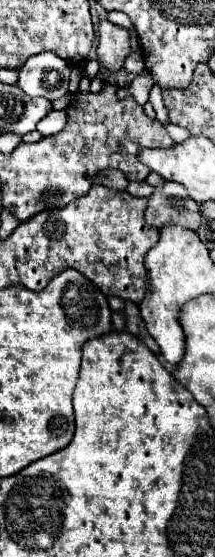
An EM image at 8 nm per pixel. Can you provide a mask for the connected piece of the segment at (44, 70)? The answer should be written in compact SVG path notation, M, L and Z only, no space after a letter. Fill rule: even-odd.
M41 52L41 54L31 56L25 62L25 66L21 68L17 86L29 96L43 96L53 102L53 100L59 100L69 94L69 90L67 90L69 70L71 70L69 64L63 58L59 58L57 54ZM51 70L61 74L61 82L55 88L47 88L47 74Z

